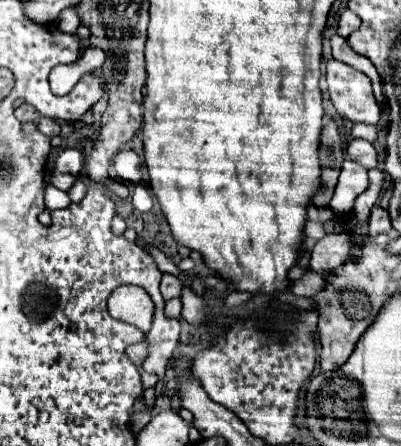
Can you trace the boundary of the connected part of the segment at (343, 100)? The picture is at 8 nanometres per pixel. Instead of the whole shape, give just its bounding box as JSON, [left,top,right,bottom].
[326,58,380,124]

